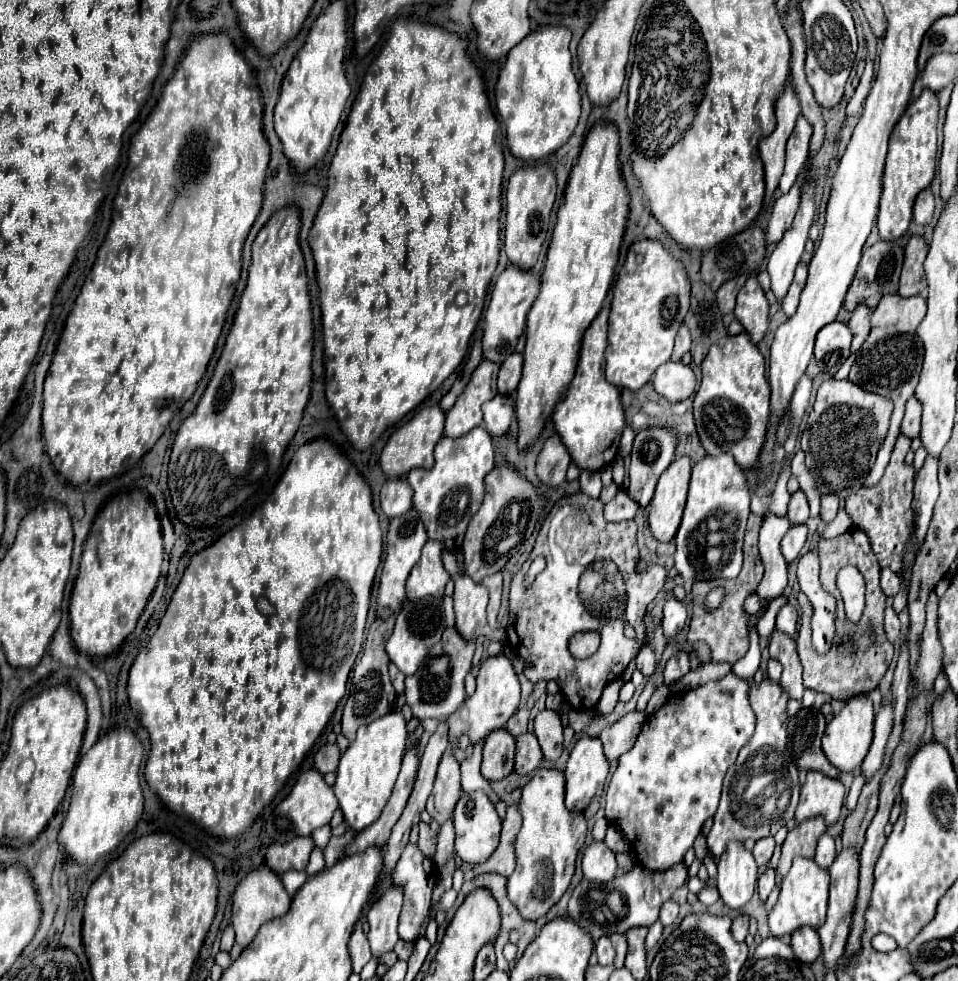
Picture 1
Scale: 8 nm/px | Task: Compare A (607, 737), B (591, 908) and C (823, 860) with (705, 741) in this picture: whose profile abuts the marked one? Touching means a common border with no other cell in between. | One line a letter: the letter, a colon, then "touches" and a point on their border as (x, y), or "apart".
A: touches (634, 740)
B: touches (656, 870)
C: apart

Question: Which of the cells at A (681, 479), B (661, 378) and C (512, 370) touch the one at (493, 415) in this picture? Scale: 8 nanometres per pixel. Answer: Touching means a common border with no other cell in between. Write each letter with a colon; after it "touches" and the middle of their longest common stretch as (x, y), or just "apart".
A: apart
B: apart
C: touches (506, 393)

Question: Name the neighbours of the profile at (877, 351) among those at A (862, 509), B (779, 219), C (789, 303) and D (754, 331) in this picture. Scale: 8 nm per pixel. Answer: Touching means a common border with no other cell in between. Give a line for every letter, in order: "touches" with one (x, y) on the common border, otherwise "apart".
A: touches (886, 464)
B: apart
C: apart
D: apart

